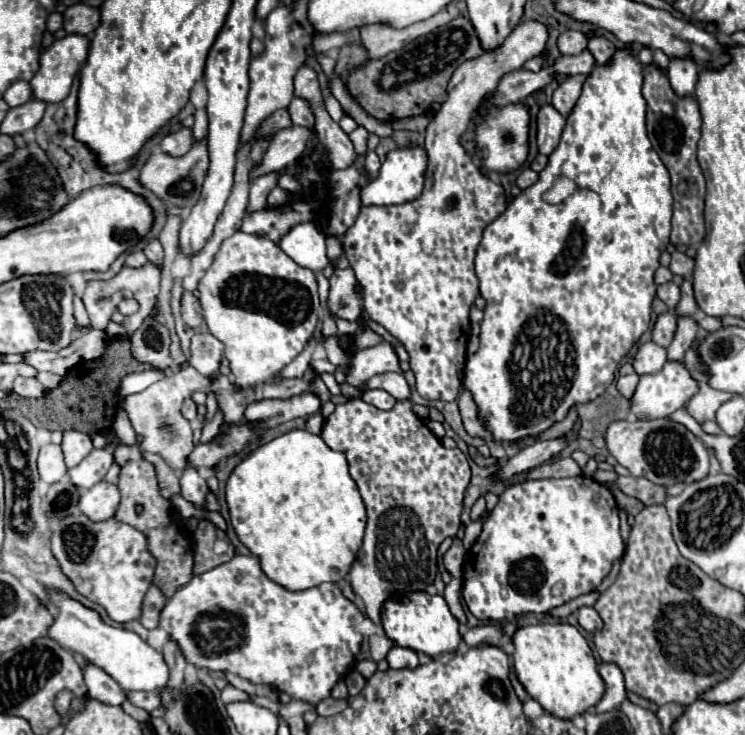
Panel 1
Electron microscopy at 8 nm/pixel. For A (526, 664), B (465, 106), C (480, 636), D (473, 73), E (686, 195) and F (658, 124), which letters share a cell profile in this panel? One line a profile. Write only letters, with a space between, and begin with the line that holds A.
A
B D
C
E F

